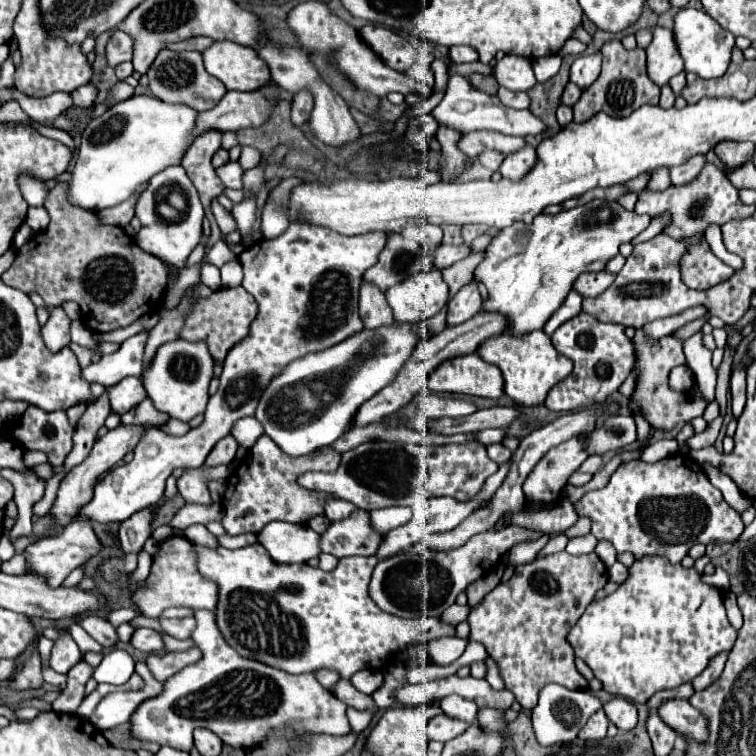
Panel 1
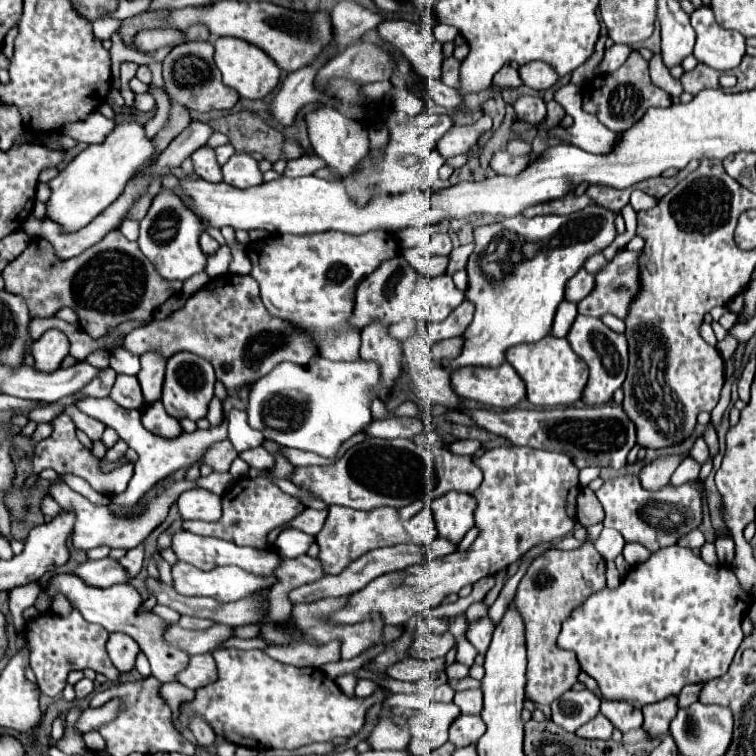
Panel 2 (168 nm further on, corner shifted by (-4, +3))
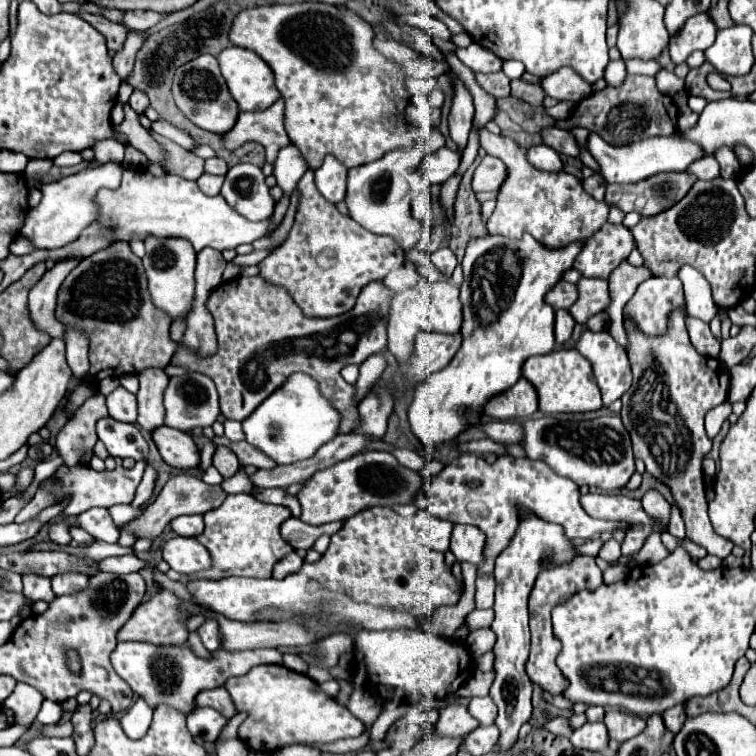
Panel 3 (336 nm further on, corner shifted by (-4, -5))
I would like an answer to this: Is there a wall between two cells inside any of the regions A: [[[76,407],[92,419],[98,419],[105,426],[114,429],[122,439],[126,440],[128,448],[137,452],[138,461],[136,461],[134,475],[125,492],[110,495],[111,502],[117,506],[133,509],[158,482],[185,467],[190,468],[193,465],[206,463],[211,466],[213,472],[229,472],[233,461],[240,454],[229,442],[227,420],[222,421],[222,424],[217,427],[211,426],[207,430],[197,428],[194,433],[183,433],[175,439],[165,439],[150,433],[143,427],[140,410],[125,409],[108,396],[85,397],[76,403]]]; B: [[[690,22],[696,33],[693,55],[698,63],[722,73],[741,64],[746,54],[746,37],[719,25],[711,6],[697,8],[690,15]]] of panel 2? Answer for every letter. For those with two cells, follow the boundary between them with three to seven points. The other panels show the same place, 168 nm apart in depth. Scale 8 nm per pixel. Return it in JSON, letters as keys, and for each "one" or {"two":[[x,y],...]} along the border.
{"A":{"two":[[228,438],[216,441],[202,455],[202,462]]},"B":"one"}

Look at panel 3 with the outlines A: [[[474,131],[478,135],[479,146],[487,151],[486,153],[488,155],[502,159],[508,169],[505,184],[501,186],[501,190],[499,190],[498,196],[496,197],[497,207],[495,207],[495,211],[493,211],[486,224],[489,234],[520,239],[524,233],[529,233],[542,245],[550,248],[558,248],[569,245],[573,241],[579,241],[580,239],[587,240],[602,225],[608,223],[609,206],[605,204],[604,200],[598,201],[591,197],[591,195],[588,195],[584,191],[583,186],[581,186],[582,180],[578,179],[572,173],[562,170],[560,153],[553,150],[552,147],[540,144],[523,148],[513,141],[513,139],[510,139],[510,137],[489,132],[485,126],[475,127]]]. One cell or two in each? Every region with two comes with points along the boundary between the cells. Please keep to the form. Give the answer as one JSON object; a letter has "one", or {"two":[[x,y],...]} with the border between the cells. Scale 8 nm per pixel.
{"A":{"two":[[526,148],[526,160],[533,166],[549,171],[561,170]]}}

